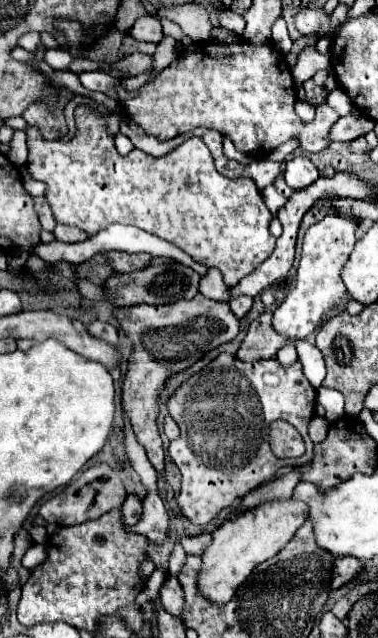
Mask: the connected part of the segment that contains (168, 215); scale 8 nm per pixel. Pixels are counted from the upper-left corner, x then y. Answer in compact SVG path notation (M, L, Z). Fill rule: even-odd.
M82 106L76 108L78 132L68 142L48 142L36 128L28 128L28 168L34 180L46 182L46 200L54 212L56 222L70 224L86 230L90 236L104 230L108 224L120 222L138 226L162 240L168 240L190 254L204 266L214 266L224 274L224 282L234 288L246 274L252 274L274 250L276 238L268 226L272 220L270 210L264 204L260 190L250 178L226 178L218 174L212 154L202 138L190 138L170 154L154 158L142 150L132 150L128 156L120 156L114 146L114 136L106 132L100 118L94 118Z

